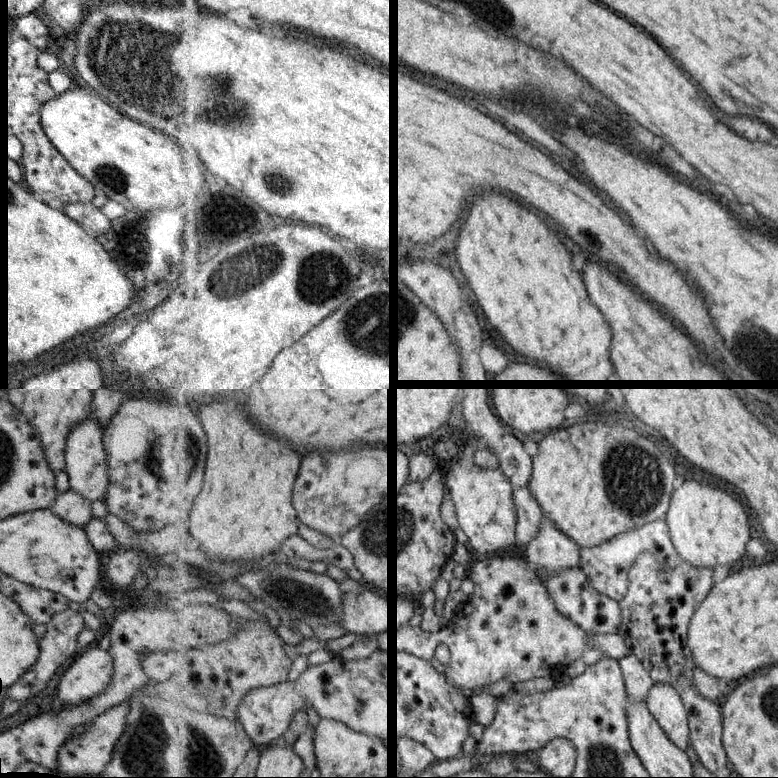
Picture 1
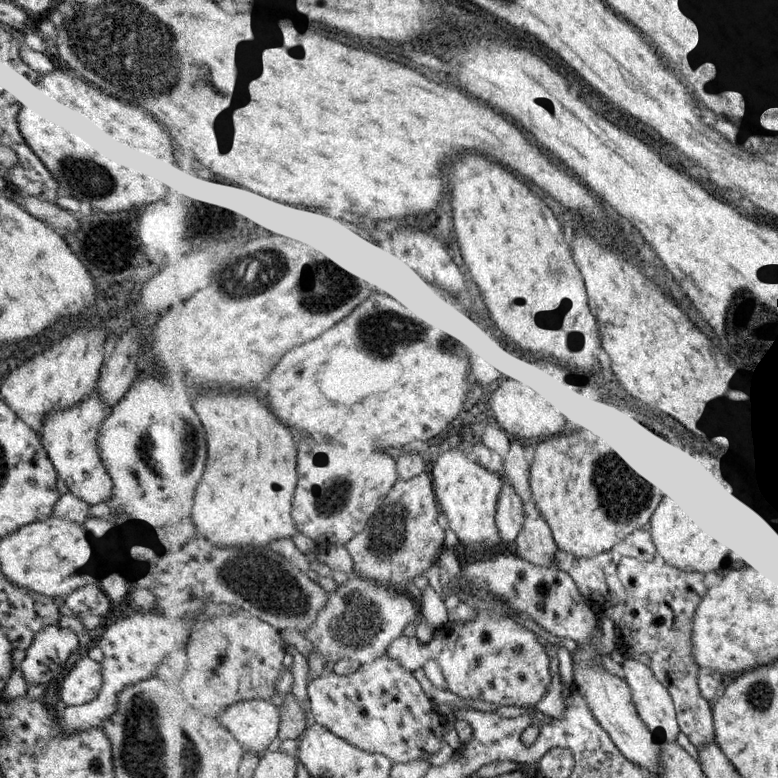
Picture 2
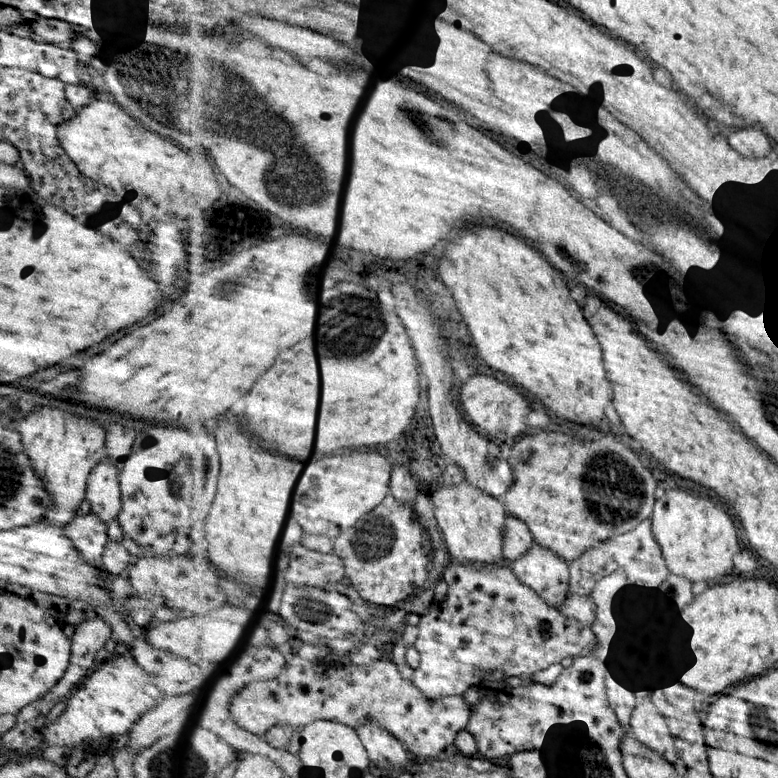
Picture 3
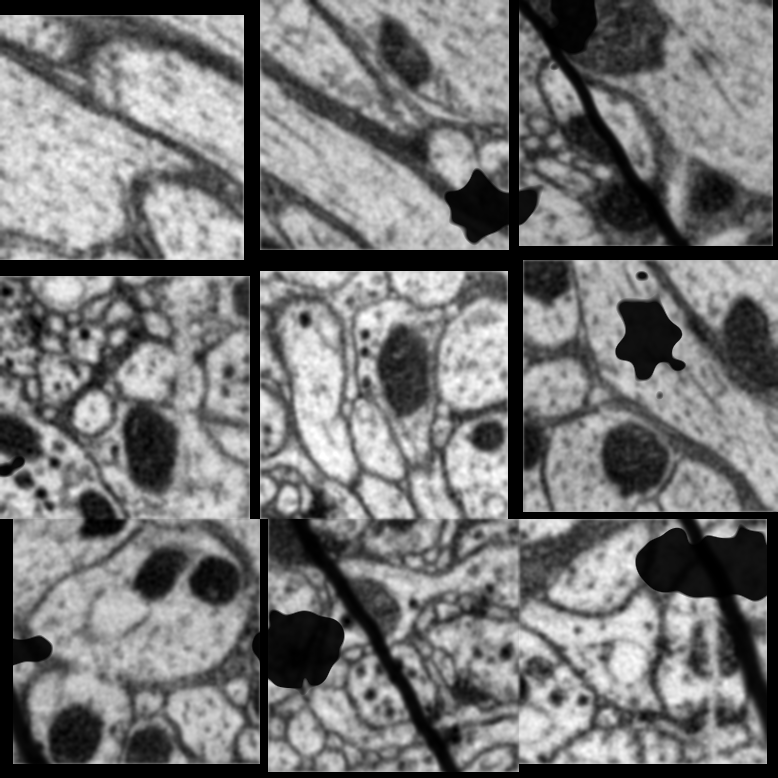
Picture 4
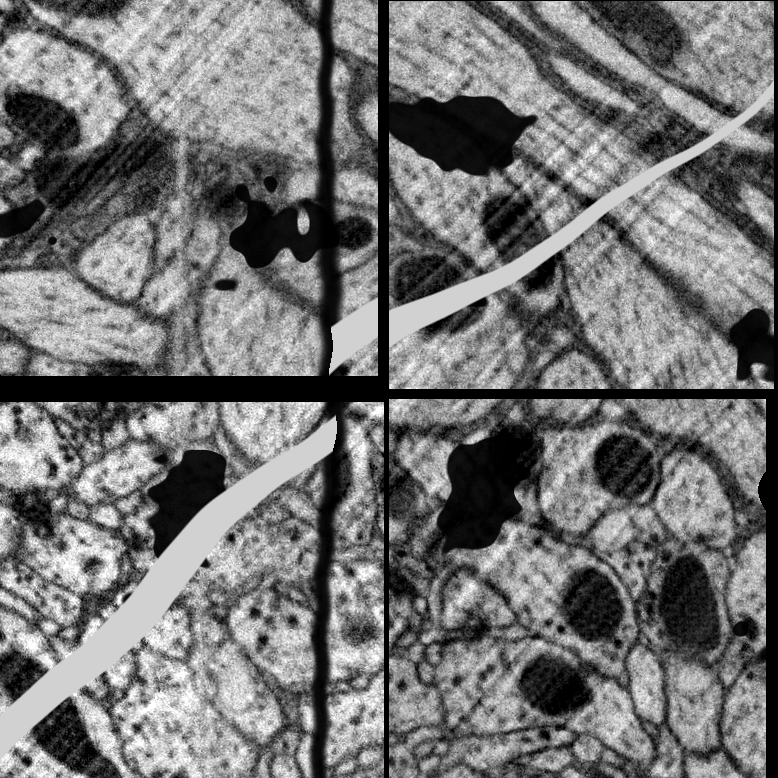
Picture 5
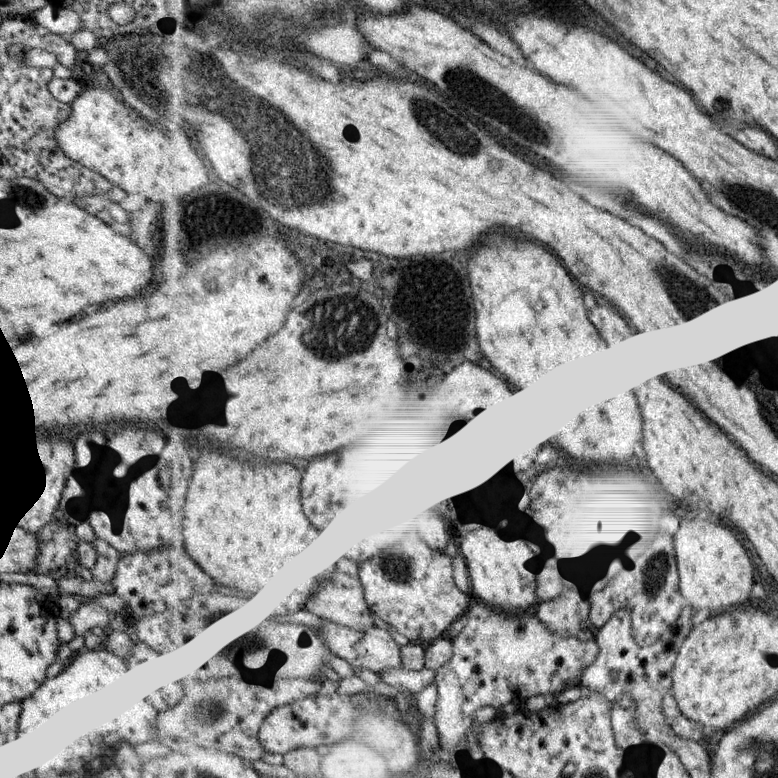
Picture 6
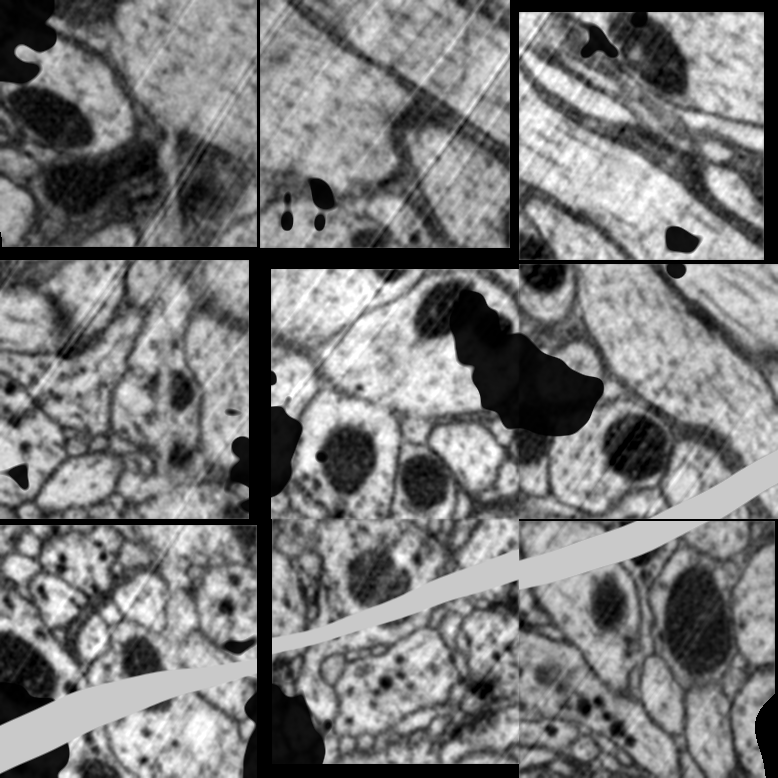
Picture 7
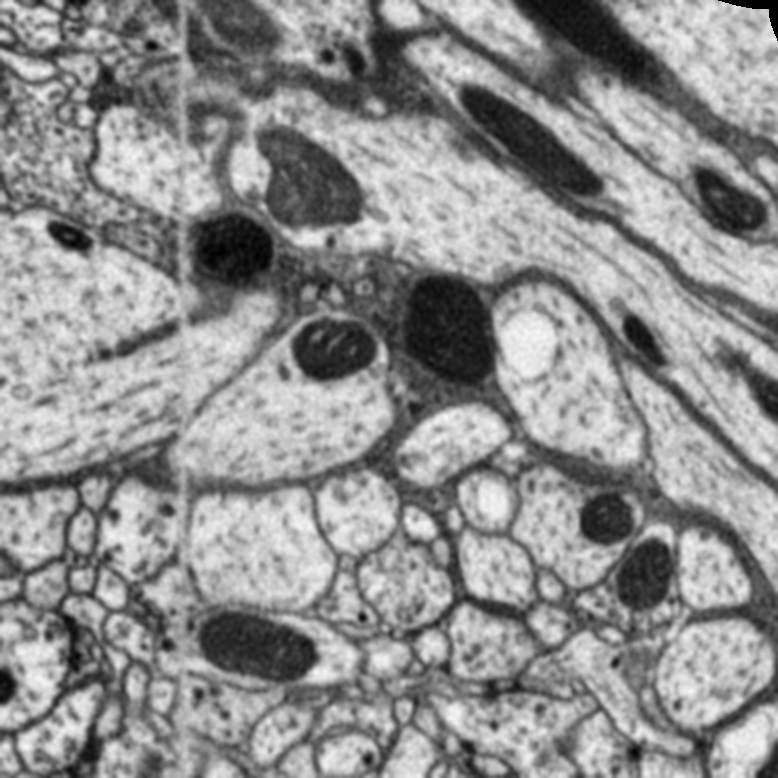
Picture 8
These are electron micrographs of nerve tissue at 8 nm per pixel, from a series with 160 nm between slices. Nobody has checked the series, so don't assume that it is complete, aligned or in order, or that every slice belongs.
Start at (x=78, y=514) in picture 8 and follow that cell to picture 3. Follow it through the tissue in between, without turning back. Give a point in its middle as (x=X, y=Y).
(x=102, y=492)

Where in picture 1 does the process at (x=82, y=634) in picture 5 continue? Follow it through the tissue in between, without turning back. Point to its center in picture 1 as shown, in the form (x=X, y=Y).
(x=86, y=678)

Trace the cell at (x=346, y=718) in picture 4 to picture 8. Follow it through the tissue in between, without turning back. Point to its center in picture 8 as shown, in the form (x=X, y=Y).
(x=350, y=755)

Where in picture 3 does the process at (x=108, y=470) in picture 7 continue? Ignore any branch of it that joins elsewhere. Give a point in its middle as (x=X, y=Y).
(x=38, y=556)

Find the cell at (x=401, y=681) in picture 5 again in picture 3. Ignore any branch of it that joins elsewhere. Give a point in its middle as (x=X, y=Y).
(x=309, y=692)

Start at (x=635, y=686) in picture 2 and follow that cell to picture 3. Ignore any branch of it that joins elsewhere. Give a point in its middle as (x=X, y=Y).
(x=649, y=723)

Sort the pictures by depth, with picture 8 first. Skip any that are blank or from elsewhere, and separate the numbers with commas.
8, 6, 3, 1, 2, 4, 7, 5

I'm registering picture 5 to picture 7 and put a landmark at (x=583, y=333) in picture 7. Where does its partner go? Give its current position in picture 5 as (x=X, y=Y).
(x=573, y=347)

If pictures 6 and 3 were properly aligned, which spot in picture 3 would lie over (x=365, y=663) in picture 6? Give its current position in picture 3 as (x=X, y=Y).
(x=341, y=644)

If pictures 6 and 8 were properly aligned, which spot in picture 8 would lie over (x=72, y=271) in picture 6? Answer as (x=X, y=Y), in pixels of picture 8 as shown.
(x=88, y=299)

